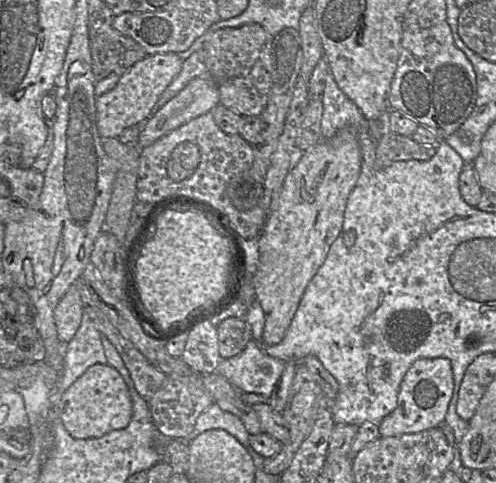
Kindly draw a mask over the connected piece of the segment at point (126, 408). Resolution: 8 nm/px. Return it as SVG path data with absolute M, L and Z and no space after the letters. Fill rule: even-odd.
M94 364L62 394L57 416L75 439L99 438L111 431L124 429L132 417L129 389L115 368L109 364Z

